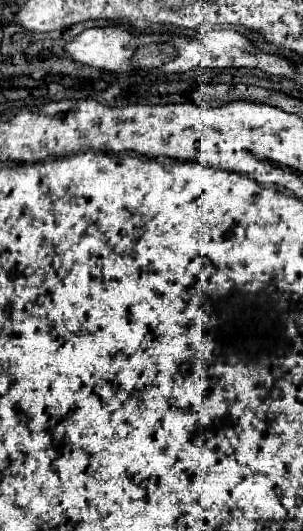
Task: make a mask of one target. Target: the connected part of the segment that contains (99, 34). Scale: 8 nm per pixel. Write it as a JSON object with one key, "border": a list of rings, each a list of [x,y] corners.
{"border":[[[120,25],[92,27],[92,29],[86,29],[84,33],[80,33],[78,37],[70,39],[68,45],[66,45],[66,51],[78,63],[84,63],[84,65],[90,65],[90,67],[96,67],[96,69],[104,69],[104,71],[122,73],[122,71],[132,71],[132,61],[130,59],[136,51],[140,39],[142,37],[136,37],[134,33],[126,31]]]}

